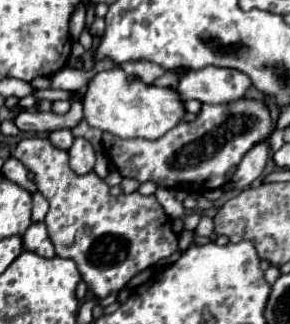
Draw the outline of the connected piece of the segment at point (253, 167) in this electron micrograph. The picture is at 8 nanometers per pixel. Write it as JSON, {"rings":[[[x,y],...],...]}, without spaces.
{"rings":[[[260,141],[244,155],[244,159],[240,161],[240,167],[236,169],[236,175],[232,177],[230,183],[236,189],[248,187],[250,183],[254,183],[256,179],[262,177],[266,163],[268,163],[268,145],[266,145],[266,141]]]}

